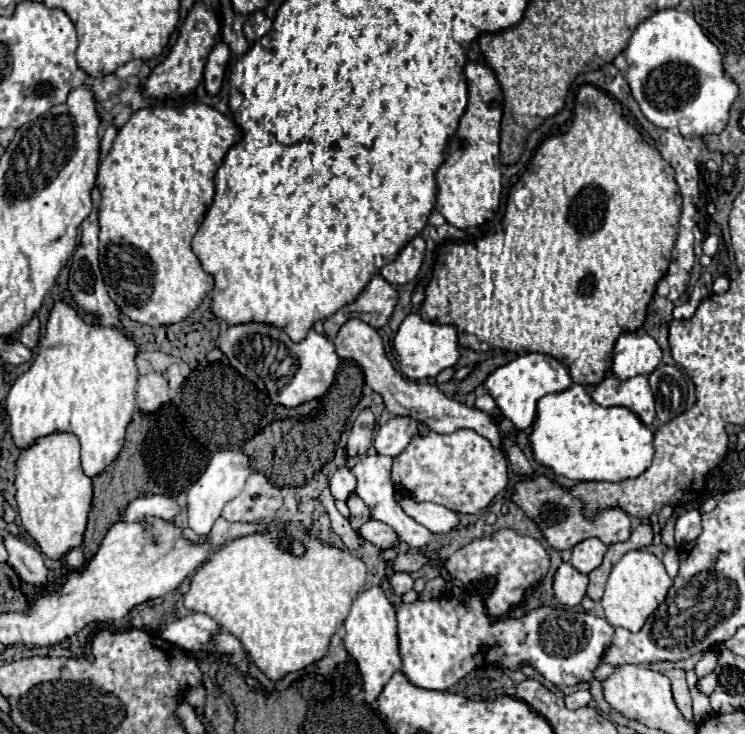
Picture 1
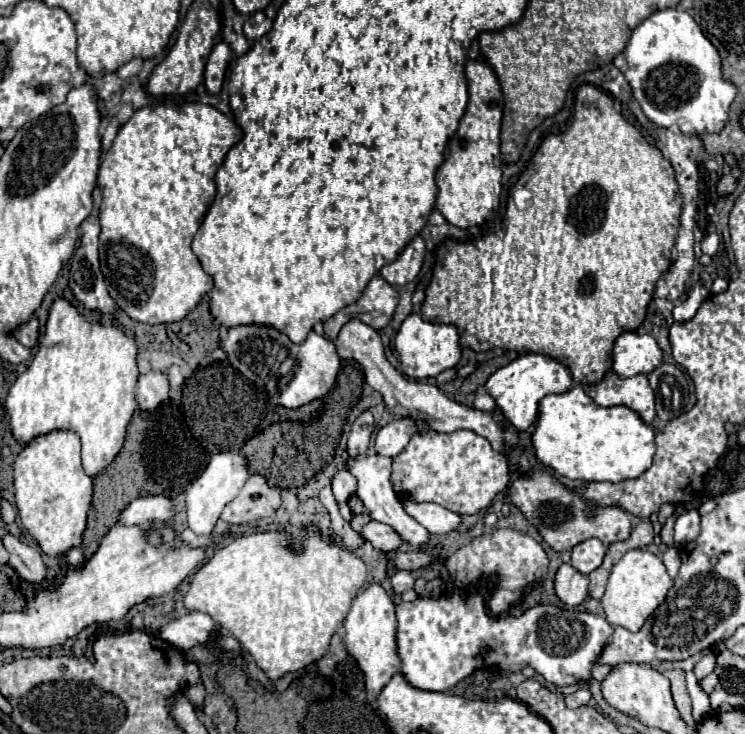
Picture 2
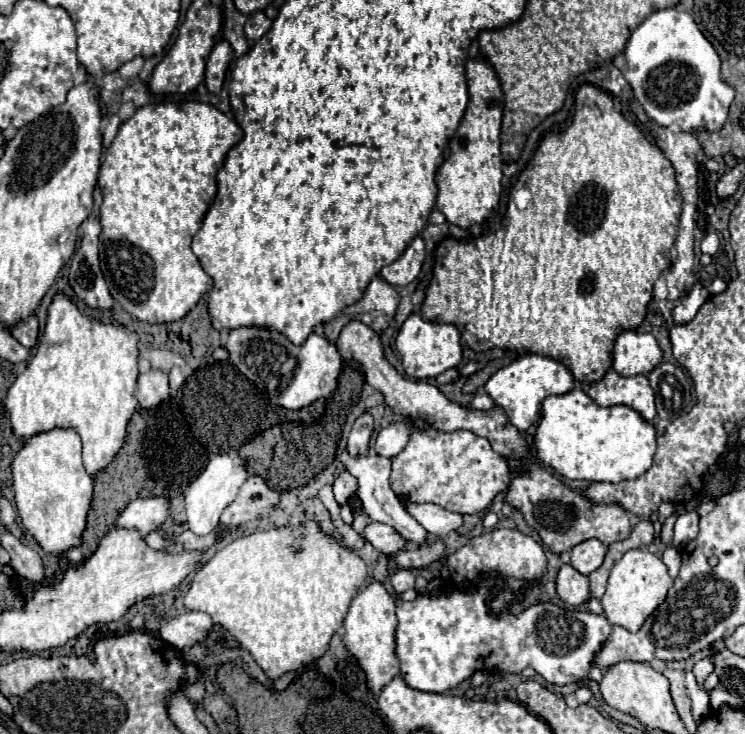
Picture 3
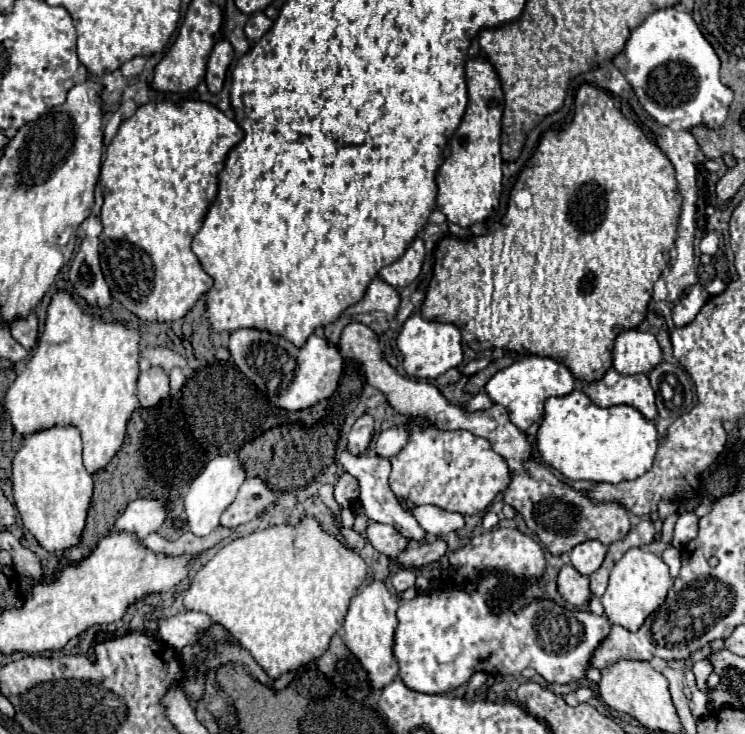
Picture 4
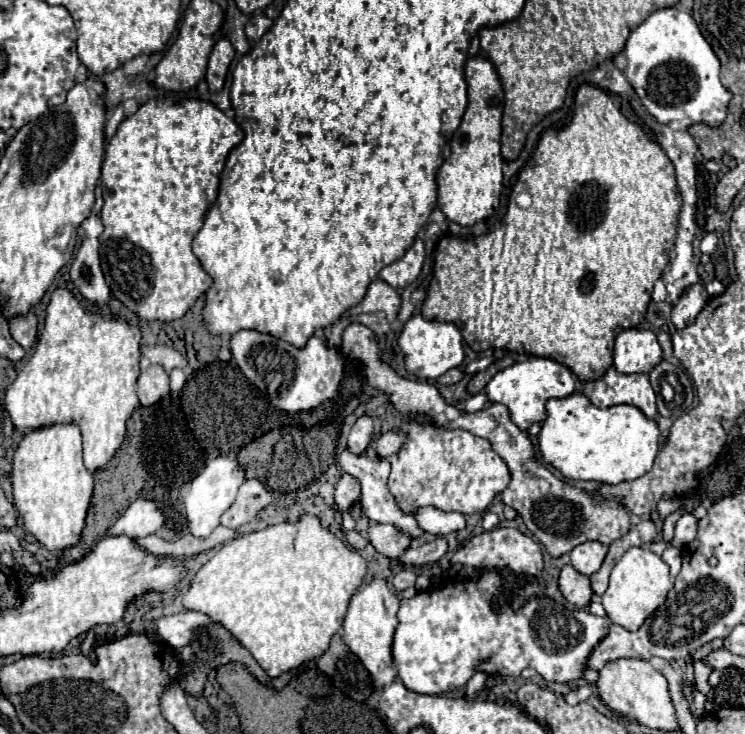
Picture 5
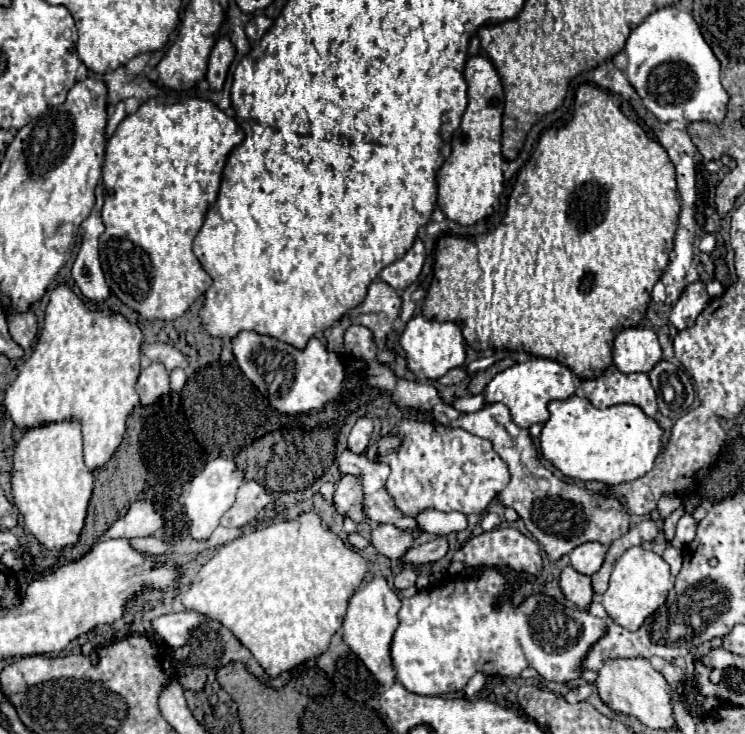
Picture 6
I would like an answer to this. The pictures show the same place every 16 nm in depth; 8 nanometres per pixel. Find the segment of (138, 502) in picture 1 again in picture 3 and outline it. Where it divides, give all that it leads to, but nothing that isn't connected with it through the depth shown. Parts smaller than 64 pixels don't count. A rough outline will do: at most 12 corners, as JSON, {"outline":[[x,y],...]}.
{"outline":[[164,496],[136,498],[120,514],[118,526],[154,532],[172,516]]}

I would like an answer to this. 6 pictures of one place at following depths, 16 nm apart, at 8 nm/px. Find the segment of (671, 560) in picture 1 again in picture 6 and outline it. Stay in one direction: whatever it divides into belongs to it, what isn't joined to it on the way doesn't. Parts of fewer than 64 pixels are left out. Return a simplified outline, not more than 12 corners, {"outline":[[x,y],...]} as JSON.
{"outline":[[668,546],[662,558],[668,562],[670,572],[676,576],[682,566],[678,548]]}

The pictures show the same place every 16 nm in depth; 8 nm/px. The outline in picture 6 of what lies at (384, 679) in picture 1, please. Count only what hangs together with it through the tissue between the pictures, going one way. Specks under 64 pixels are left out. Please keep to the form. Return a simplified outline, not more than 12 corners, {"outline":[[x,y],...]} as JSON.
{"outline":[[384,578],[348,602],[344,642],[376,684],[394,682],[390,656],[400,598]]}

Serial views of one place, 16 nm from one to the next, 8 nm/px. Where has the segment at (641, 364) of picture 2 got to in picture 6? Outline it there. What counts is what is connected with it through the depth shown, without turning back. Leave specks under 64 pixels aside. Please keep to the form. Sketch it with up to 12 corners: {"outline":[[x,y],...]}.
{"outline":[[626,328],[614,340],[614,366],[648,374],[662,348],[650,328]]}

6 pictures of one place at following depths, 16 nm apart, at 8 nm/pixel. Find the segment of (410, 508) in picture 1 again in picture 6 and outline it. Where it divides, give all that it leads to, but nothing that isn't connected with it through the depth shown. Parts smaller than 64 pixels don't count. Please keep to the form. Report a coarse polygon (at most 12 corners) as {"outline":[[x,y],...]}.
{"outline":[[418,512],[424,532],[446,536],[464,530],[462,512]]}

